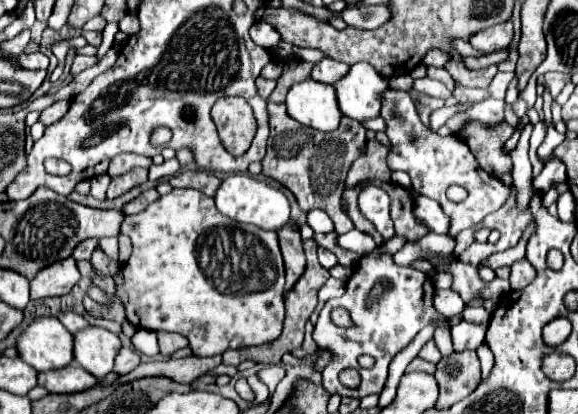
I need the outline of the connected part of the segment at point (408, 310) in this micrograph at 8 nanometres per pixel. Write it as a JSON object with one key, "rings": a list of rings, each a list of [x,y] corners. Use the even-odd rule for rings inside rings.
{"rings":[[[392,256],[362,258],[358,262],[352,278],[346,284],[346,294],[342,298],[328,300],[324,304],[324,308],[320,310],[320,318],[314,326],[314,342],[318,344],[320,350],[326,350],[326,352],[332,354],[330,364],[322,372],[322,378],[324,378],[322,384],[326,386],[326,390],[336,392],[340,396],[356,396],[356,398],[362,398],[362,396],[368,396],[368,394],[380,394],[384,390],[384,384],[386,384],[386,378],[388,378],[390,360],[400,350],[404,350],[424,326],[428,326],[434,320],[438,322],[438,326],[444,326],[444,328],[450,326],[450,322],[442,314],[436,312],[436,308],[432,304],[432,298],[434,298],[434,284],[424,272],[412,270],[408,266],[396,266]],[[380,278],[386,278],[392,284],[392,288],[378,302],[368,306],[368,302],[366,302],[368,292]],[[336,306],[342,306],[350,312],[350,318],[354,322],[352,328],[334,326],[334,322],[330,320],[330,312]],[[362,354],[370,354],[374,358],[374,366],[362,368],[362,366],[356,364],[356,368],[362,376],[362,384],[360,384],[360,388],[350,390],[350,388],[340,384],[338,374],[344,368],[352,368],[354,366],[352,362],[356,362],[358,356],[362,356]]]}

